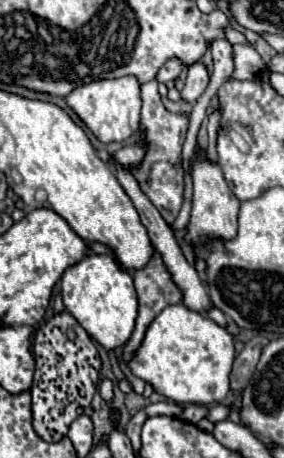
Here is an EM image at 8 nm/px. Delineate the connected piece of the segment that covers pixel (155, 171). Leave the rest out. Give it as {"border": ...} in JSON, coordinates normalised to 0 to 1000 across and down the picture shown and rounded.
{"border":[[[549,172],[493,188],[500,210],[500,240],[493,240],[493,275],[486,275],[486,306],[479,314],[500,314],[514,323],[500,354],[465,367],[444,362],[451,376],[479,389],[500,419],[528,432],[528,441],[556,454],[570,476],[606,489],[634,463],[641,450],[641,424],[648,424],[648,376],[641,376],[641,314],[662,284],[662,258],[648,249],[606,249],[570,231],[567,210],[556,199]]]}

